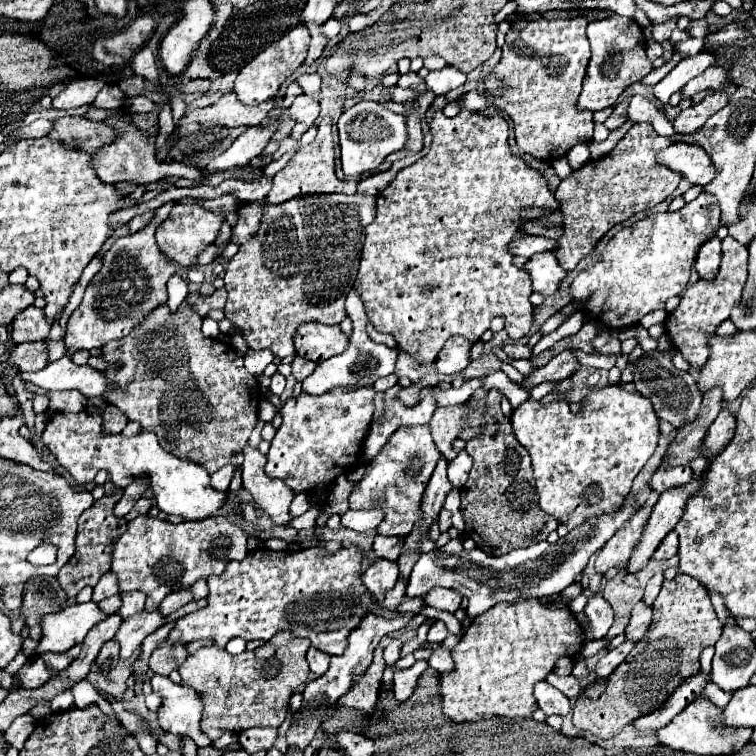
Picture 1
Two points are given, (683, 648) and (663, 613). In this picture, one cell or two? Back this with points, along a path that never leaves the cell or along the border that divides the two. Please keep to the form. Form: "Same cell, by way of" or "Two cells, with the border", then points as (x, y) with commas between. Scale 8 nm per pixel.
Same cell, by way of (675, 629)

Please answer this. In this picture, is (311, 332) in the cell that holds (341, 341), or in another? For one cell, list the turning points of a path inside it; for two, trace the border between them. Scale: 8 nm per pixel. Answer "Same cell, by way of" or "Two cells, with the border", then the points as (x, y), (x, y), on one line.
Same cell, by way of (325, 341)

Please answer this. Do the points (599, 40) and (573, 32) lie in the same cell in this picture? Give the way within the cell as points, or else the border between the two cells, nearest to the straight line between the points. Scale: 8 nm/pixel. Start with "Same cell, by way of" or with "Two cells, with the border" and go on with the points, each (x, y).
Two cells, with the border (590, 21), (587, 28), (587, 38), (591, 47), (591, 57), (576, 107), (582, 111), (588, 110), (593, 112)

